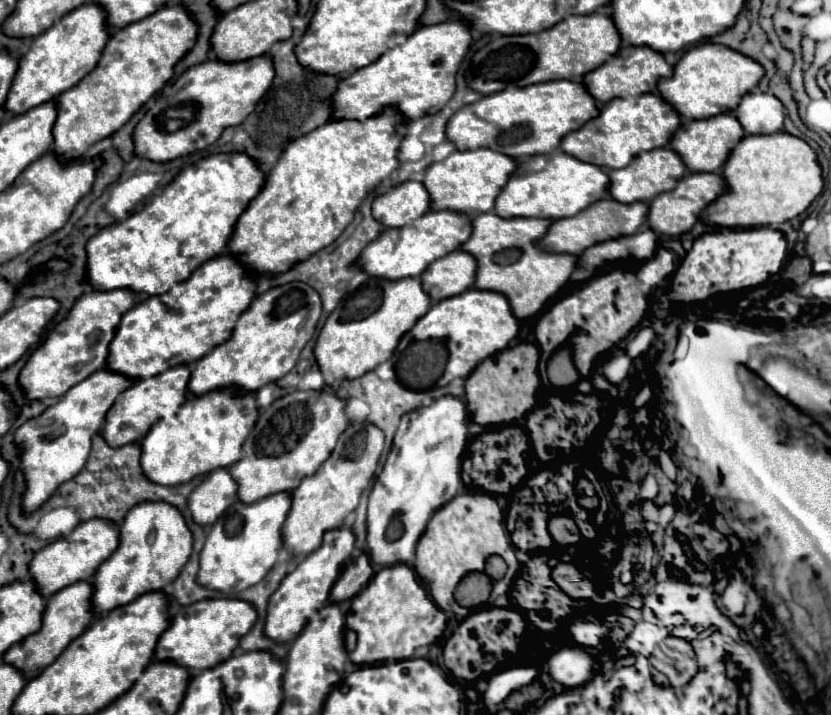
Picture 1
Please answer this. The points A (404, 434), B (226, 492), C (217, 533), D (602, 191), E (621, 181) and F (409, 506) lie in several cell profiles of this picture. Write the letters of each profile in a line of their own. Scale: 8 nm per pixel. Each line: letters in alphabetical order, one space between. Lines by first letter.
A F
B
C
D
E

